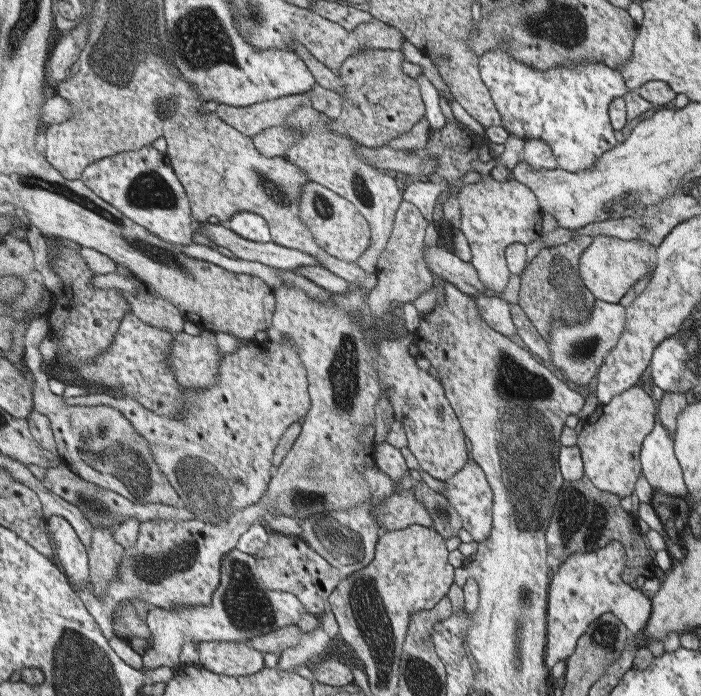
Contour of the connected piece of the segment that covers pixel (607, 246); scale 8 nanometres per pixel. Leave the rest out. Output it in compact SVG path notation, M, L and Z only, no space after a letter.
M596 236L581 256L580 270L595 299L618 304L630 286L634 286L644 276L650 279L656 267L657 246L652 243L614 236Z

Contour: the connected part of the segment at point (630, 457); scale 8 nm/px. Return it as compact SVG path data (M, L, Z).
M633 386L619 396L611 398L610 403L598 406L586 419L577 440L578 448L584 458L584 466L586 466L585 476L593 486L603 492L610 492L621 497L632 495L634 484L640 478L640 470L643 470L642 464L640 464L640 448L642 448L646 436L652 432L656 418L658 418L658 403L638 386Z

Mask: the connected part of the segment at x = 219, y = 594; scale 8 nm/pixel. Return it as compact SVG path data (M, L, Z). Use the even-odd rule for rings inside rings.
M232 549L228 553L228 558L224 558L224 586L216 591L216 598L212 598L210 606L198 605L195 607L182 607L174 610L166 610L160 607L153 607L148 614L148 623L153 630L155 639L154 646L149 648L143 656L144 669L156 670L166 666L175 669L182 664L180 655L183 644L187 642L204 642L219 640L220 642L248 642L255 636L262 636L278 629L297 625L302 620L302 614L307 610L298 600L298 597L291 592L280 592L278 590L268 590L262 579L259 577L258 562L251 554L246 554L241 550Z

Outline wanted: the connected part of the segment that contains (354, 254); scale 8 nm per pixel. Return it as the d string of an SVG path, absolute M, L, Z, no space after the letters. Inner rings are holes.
M309 181L303 186L300 216L314 234L316 242L332 256L346 262L357 262L371 246L371 227L355 204L321 184Z

